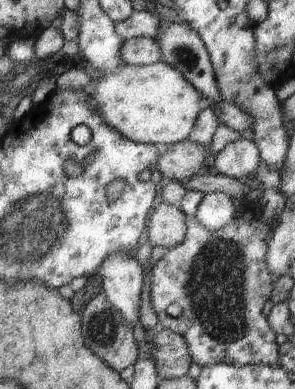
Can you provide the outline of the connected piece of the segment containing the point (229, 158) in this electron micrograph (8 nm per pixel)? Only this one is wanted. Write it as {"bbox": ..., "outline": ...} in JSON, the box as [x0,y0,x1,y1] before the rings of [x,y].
{"bbox":[214,139,258,178],"outline":[[[237,139],[214,154],[214,166],[220,175],[234,178],[252,178],[258,166],[258,149],[248,139]]]}

